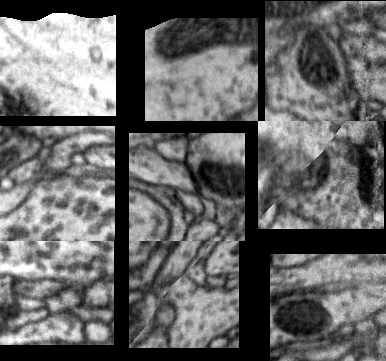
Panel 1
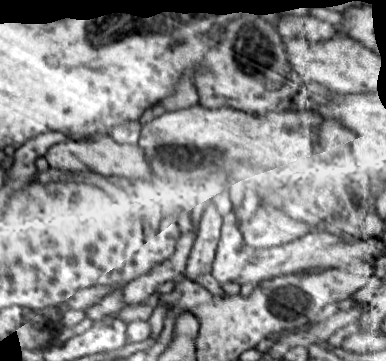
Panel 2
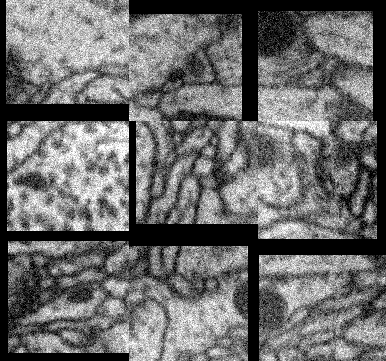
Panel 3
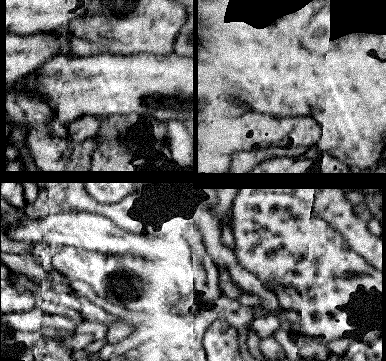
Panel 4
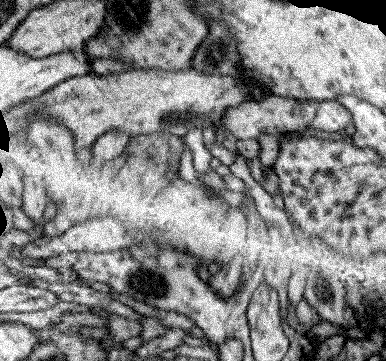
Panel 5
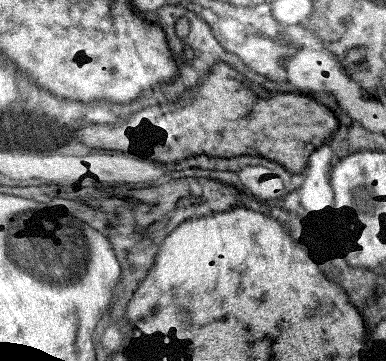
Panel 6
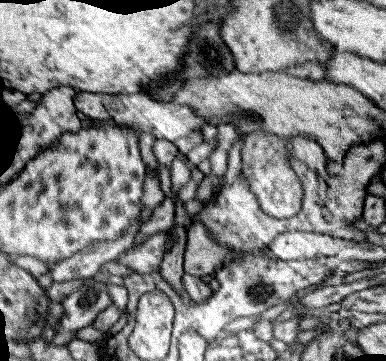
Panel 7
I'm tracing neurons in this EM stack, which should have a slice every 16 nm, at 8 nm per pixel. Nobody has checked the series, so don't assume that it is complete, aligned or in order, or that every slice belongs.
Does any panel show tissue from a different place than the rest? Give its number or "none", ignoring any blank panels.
6

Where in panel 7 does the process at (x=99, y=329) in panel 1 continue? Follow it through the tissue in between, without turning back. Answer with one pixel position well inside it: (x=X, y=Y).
(x=109, y=318)

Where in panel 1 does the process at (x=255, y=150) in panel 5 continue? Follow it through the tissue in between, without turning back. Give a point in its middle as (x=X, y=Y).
(x=193, y=204)

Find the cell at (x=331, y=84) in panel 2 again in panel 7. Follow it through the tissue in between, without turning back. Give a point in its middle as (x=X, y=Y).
(x=353, y=25)

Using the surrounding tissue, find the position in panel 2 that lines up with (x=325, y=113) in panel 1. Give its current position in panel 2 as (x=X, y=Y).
(x=265, y=103)

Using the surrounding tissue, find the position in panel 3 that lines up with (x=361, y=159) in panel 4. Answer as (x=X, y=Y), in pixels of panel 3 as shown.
(x=39, y=78)

